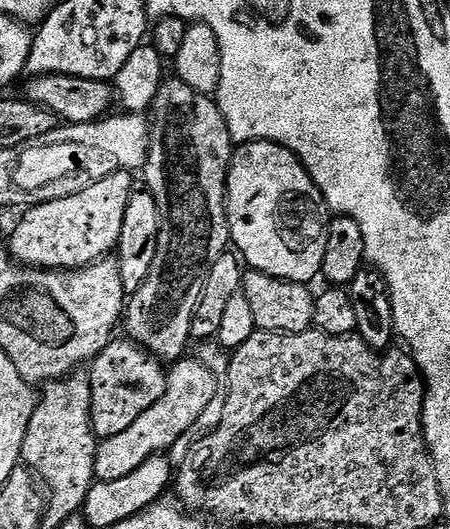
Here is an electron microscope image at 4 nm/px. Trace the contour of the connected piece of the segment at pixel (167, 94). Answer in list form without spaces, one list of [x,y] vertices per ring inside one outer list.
[[[176,78],[166,79],[153,99],[151,123],[149,125],[149,153],[143,169],[143,175],[145,175],[144,187],[148,188],[149,193],[155,198],[155,206],[159,206],[159,218],[161,219],[159,242],[155,250],[155,262],[151,262],[151,274],[147,274],[147,282],[143,282],[143,286],[139,286],[139,290],[128,297],[127,307],[123,315],[123,328],[129,331],[126,332],[128,339],[132,340],[134,344],[140,344],[148,355],[154,356],[155,359],[162,362],[176,362],[186,355],[185,347],[191,344],[191,318],[195,318],[195,306],[199,306],[199,298],[203,294],[207,274],[211,270],[215,258],[222,256],[230,247],[229,215],[225,212],[225,191],[227,190],[229,167],[233,161],[234,151],[233,139],[227,130],[227,122],[219,110],[216,99],[212,95],[199,90],[191,90],[191,86],[187,86],[181,80]]]

